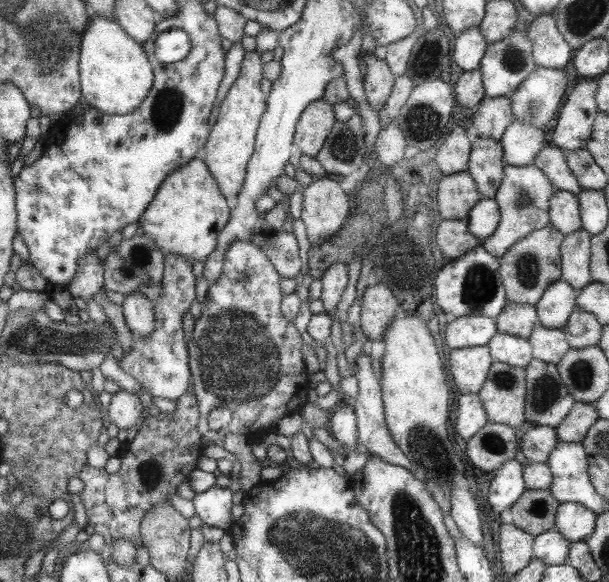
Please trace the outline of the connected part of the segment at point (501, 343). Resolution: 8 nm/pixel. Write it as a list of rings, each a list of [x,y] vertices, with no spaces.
[[[497,333],[488,346],[494,361],[508,363],[512,367],[525,368],[534,357],[530,342],[522,336]]]

